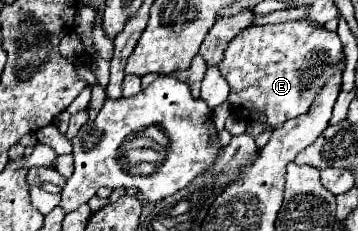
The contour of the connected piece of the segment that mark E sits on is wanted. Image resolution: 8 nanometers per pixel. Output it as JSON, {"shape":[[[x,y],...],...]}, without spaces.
{"shape":[[[308,22],[266,24],[266,26],[250,26],[250,28],[246,28],[246,30],[242,30],[242,32],[240,32],[240,34],[228,44],[228,48],[226,48],[226,52],[224,52],[224,60],[222,60],[222,64],[220,64],[220,74],[224,76],[224,80],[226,80],[228,86],[230,86],[228,102],[230,102],[230,106],[232,106],[232,112],[240,114],[246,122],[258,120],[258,122],[262,122],[262,124],[268,124],[270,128],[280,128],[286,120],[296,118],[296,116],[302,116],[304,112],[308,112],[308,108],[310,108],[310,104],[312,104],[316,92],[324,86],[324,80],[328,80],[328,76],[330,76],[332,72],[336,72],[336,66],[338,66],[338,58],[340,58],[340,54],[342,54],[342,42],[340,42],[338,34],[336,34],[336,32],[328,32],[326,28],[312,28]]]}

